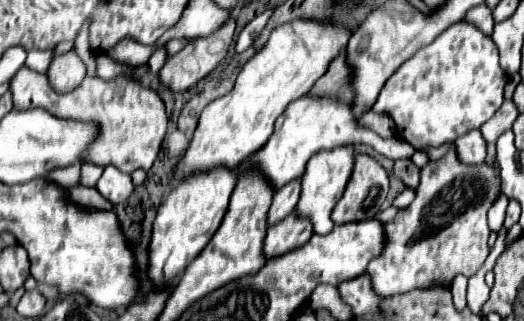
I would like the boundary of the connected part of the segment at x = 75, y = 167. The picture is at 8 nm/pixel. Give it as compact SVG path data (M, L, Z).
M77 162L66 168L53 170L44 178L50 182L57 182L63 188L74 187L79 185L79 171L81 163Z

